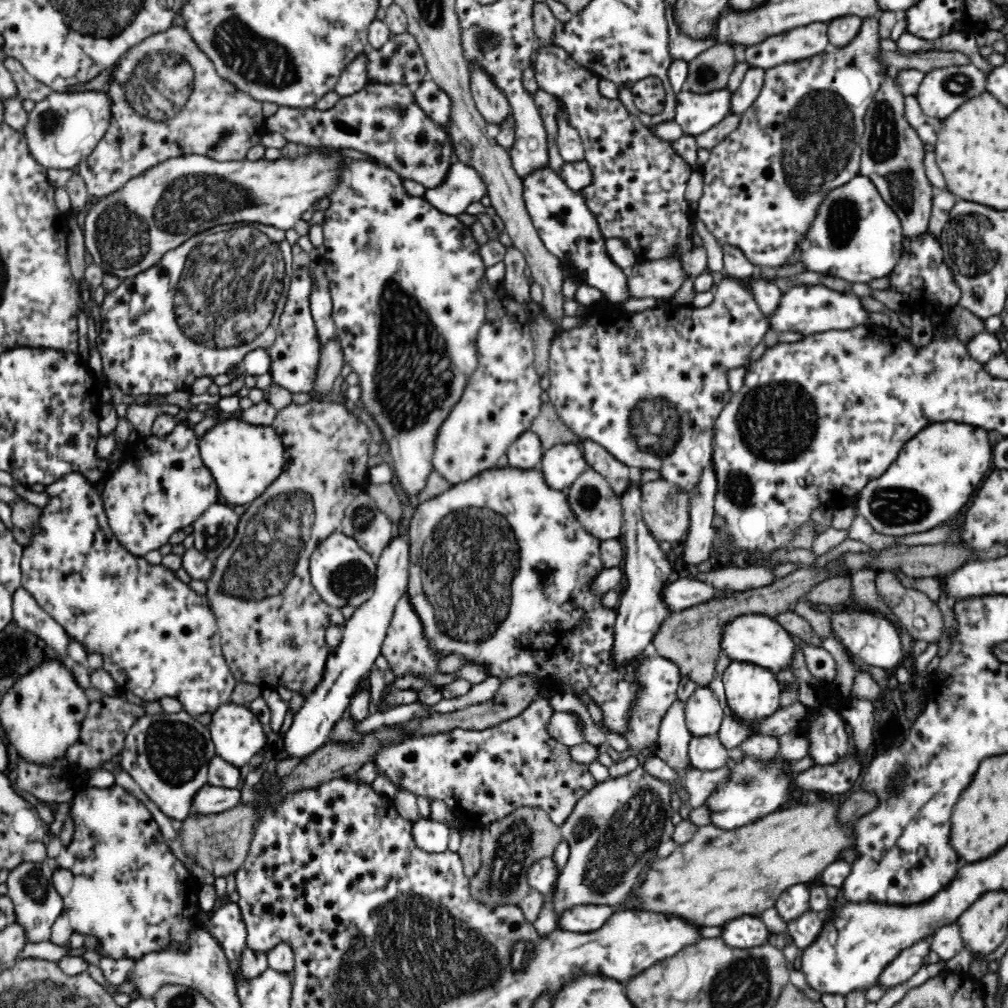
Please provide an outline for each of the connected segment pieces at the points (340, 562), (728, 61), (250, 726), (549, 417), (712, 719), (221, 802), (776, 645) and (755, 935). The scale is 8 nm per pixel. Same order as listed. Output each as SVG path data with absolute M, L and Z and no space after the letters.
M338 530L322 540L314 548L308 562L310 581L316 587L324 603L334 608L358 607L366 602L374 592L377 561L375 561L352 538Z
M717 43L688 62L688 78L682 88L706 94L726 89L735 64L744 60L740 51L726 43Z
M233 702L222 704L211 712L211 721L208 727L217 756L226 760L226 763L244 770L249 768L252 758L260 751L265 750L269 744L263 724L247 705L234 704Z
M550 403L543 404L529 430L538 435L544 450L559 444L580 446L582 442L582 438L566 426Z
M697 686L684 706L685 723L693 738L719 736L724 709L714 691Z
M204 785L194 795L192 815L218 814L241 804L241 790L221 786Z
M758 613L740 615L726 626L721 638L721 647L732 661L750 662L770 669L775 675L784 669L793 670L792 662L795 654L794 642L790 634L779 623Z
M742 915L722 926L721 937L732 948L747 949L768 943L770 935L760 916Z

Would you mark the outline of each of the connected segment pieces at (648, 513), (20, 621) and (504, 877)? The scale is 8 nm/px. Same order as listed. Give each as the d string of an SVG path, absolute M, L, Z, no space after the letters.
M664 478L646 481L641 491L641 515L652 537L671 544L684 540L690 532L691 495Z
M21 586L13 594L13 622L50 645L62 660L71 662L68 654L69 634Z
M518 808L506 818L480 827L480 869L470 879L472 901L480 905L518 905L530 894L528 872L541 858L553 856L561 829L540 808Z

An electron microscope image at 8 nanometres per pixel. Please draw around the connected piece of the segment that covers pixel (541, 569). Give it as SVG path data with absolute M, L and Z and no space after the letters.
M510 466L502 467L502 468L492 468L485 471L482 471L478 476L473 476L470 480L466 482L454 485L450 487L448 491L441 493L439 496L433 497L431 499L423 499L415 502L412 508L412 514L410 515L410 519L407 521L406 525L408 525L408 533L409 533L409 547L410 547L410 566L409 566L409 585L407 588L407 594L409 594L412 606L414 610L419 614L419 619L422 621L423 626L425 626L425 636L431 642L431 646L433 648L437 648L443 656L448 656L448 654L462 654L471 660L471 662L481 662L482 664L487 664L489 666L489 671L491 672L491 676L497 676L500 680L506 680L506 678L510 678L510 676L516 676L516 674L529 674L533 676L539 686L548 686L548 688L552 688L552 690L556 690L559 694L563 694L562 692L562 684L572 684L574 686L574 690L576 692L582 692L582 694L588 694L588 696L592 696L592 700L602 708L602 712L604 714L604 718L606 721L606 726L612 730L612 732L618 732L619 735L622 736L622 732L624 732L624 726L626 726L626 721L624 718L628 716L628 706L630 706L630 702L634 700L634 696L636 696L636 690L638 690L638 685L634 683L634 672L636 672L636 666L638 666L638 662L644 658L644 654L642 653L640 658L634 659L630 661L627 665L623 667L614 667L614 661L612 661L612 642L614 642L614 622L616 620L617 609L607 610L606 608L600 607L600 600L598 597L592 595L592 591L590 591L590 584L592 584L592 578L603 569L602 561L600 558L600 544L601 541L599 539L595 539L594 536L591 536L587 530L580 524L580 521L576 518L576 515L573 513L573 510L570 508L568 504L568 500L566 497L566 493L563 491L558 491L550 487L550 485L546 485L546 481L544 477L542 477L542 471L539 468L534 469L521 469L521 468L512 468Z

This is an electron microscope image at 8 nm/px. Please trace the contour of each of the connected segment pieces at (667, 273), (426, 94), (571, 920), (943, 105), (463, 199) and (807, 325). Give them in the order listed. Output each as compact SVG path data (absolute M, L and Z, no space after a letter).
M638 258L634 266L625 271L625 276L629 296L632 299L654 298L670 300L684 283L687 274L680 262L674 258L656 261L641 260Z
M427 78L414 87L418 106L437 124L448 130L453 109L450 96L432 79Z
M578 905L568 909L559 920L559 926L568 932L589 933L606 924L615 908L608 905Z
M973 64L952 65L935 68L925 73L915 97L921 109L931 120L943 121L967 100L982 94L985 91L986 74Z
M457 159L451 164L445 181L439 187L429 188L425 192L425 199L432 206L436 207L441 213L452 216L462 214L469 204L480 202L484 196L488 196L485 180L482 180L482 176L478 174L475 168Z
M794 286L783 293L780 306L770 318L770 329L795 332L802 335L822 334L832 330L852 330L856 326L870 324L870 312L864 308L861 298L850 292L834 292L826 286Z

